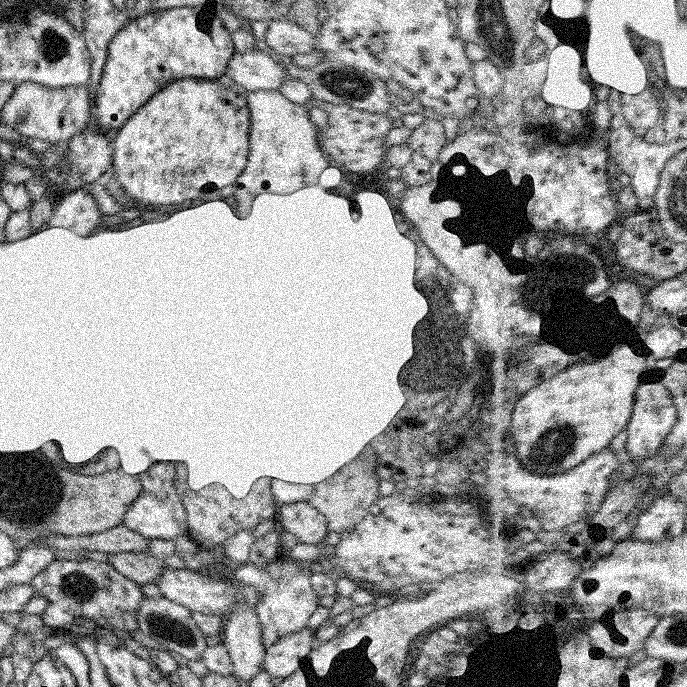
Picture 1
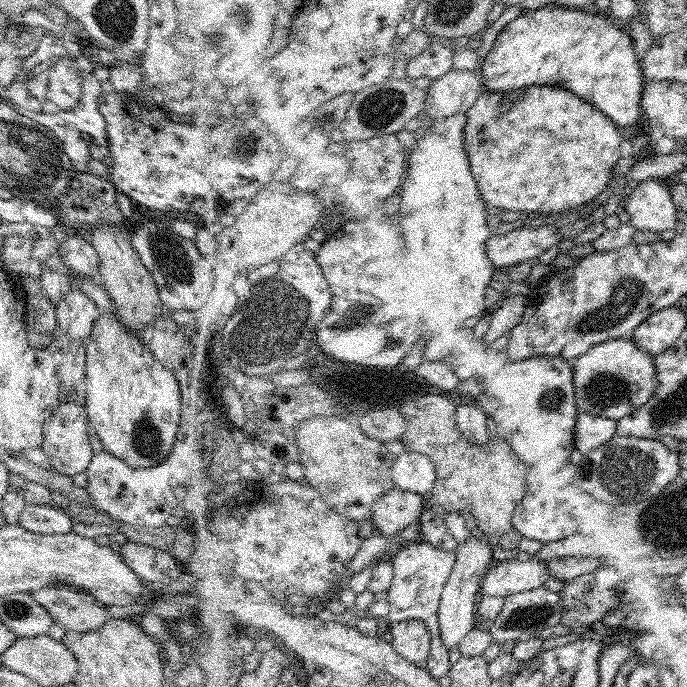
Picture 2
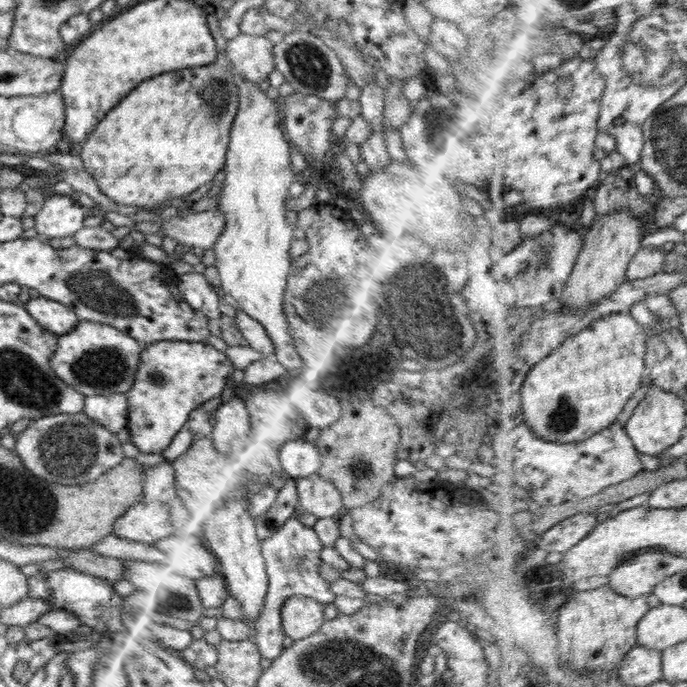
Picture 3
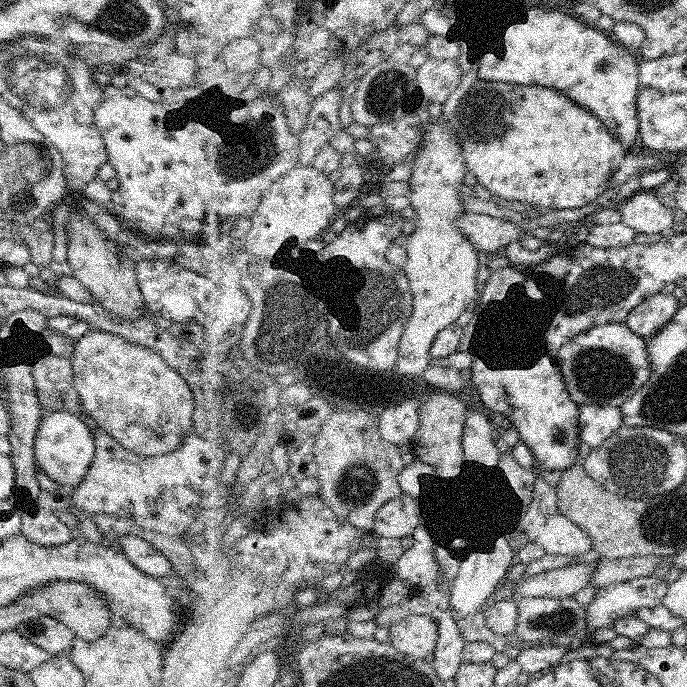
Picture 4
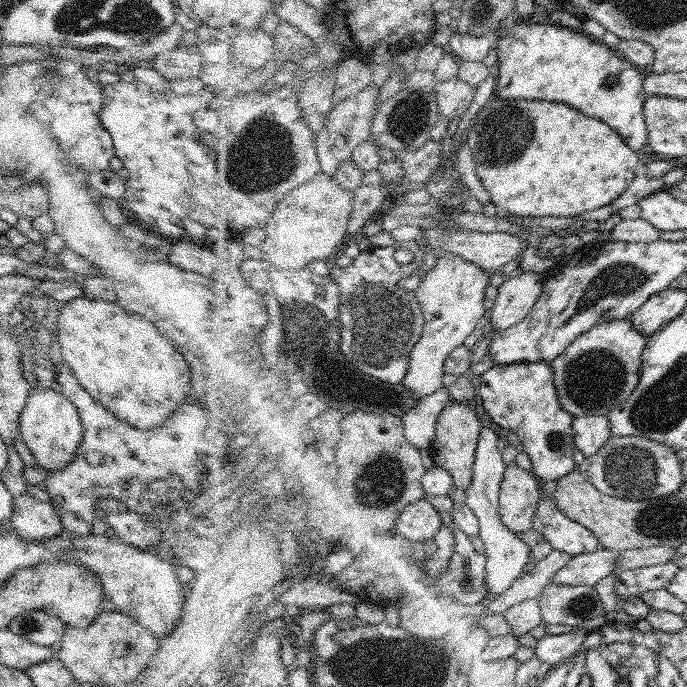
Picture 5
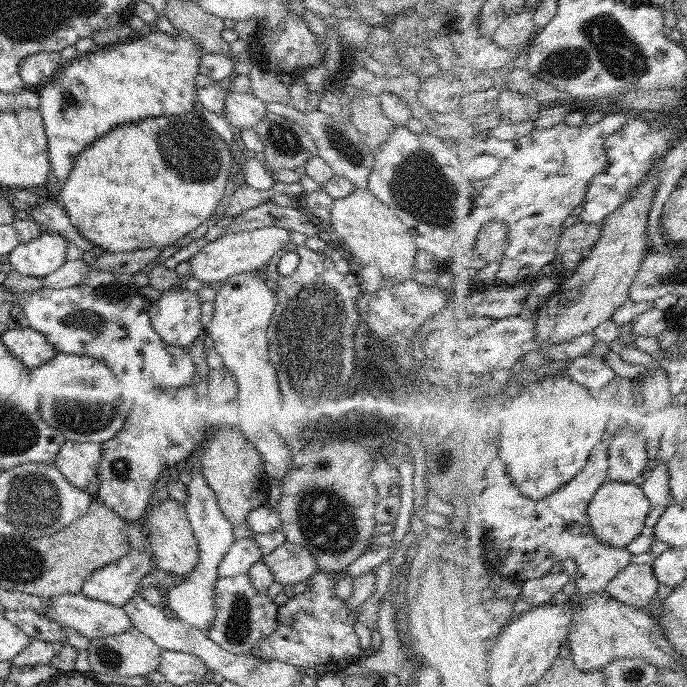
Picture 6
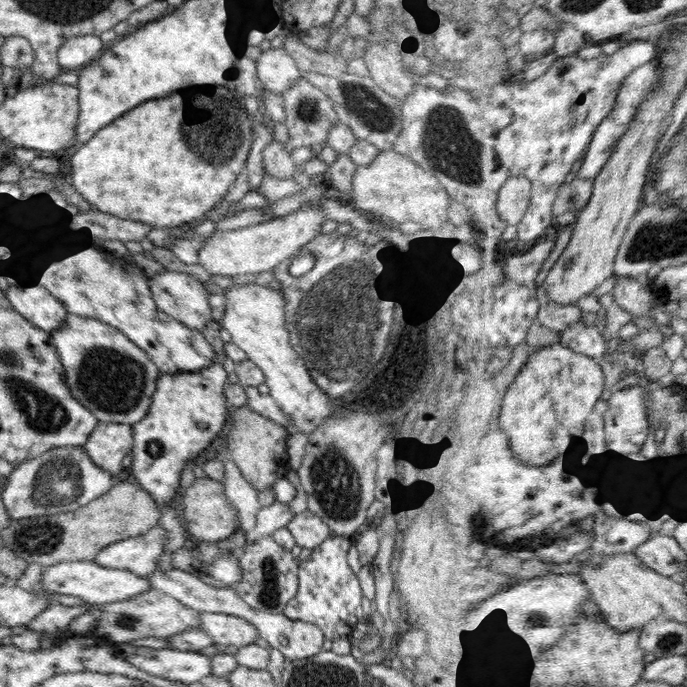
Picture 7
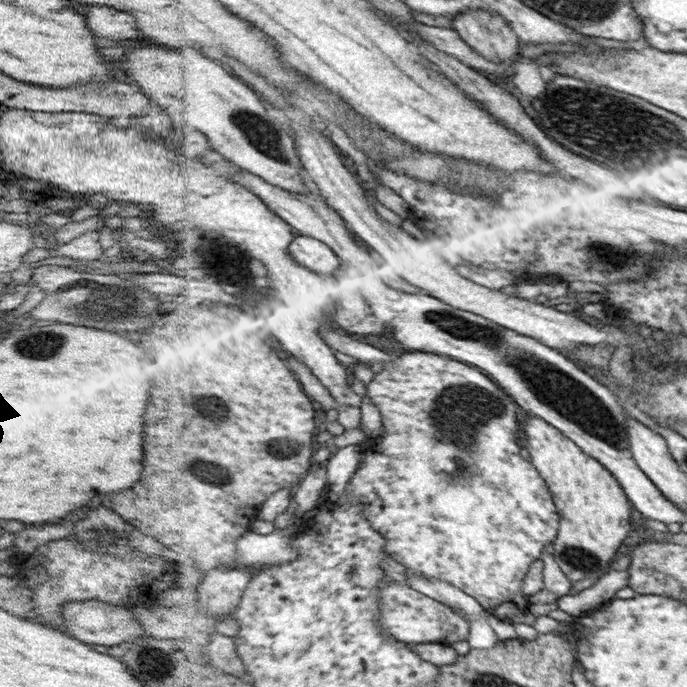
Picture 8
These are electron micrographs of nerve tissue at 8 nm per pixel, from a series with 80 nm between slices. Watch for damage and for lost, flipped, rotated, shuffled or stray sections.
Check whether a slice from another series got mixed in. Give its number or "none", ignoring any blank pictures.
8

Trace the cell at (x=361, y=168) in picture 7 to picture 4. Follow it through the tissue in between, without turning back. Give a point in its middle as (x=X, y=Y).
(x=299, y=207)

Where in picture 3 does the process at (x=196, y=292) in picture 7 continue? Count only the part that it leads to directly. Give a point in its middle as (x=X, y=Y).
(x=194, y=287)

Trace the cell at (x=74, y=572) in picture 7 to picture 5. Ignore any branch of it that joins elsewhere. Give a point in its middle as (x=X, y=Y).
(x=586, y=569)

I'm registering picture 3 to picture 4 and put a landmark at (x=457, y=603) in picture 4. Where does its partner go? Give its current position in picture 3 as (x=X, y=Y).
(x=258, y=580)

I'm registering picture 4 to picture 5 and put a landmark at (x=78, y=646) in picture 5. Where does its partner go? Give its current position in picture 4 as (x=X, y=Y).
(x=87, y=651)

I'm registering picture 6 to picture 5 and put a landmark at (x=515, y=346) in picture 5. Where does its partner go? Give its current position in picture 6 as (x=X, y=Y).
(x=163, y=371)

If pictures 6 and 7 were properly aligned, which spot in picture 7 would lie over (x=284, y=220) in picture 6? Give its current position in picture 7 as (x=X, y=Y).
(x=302, y=211)

